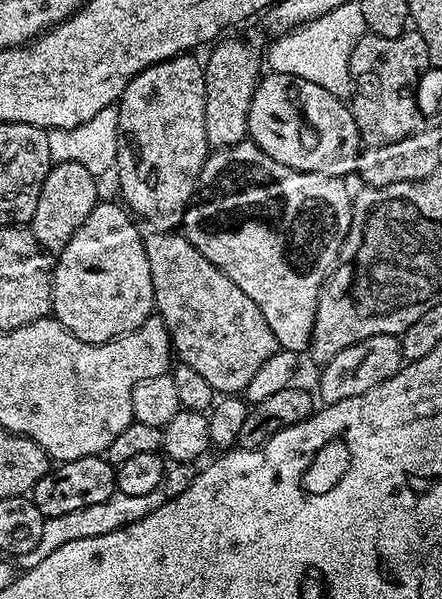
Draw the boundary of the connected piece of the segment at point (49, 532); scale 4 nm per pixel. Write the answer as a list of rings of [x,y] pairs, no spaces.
[[[163,487],[150,494],[141,495],[122,494],[117,491],[110,498],[106,498],[106,502],[97,502],[95,506],[86,506],[83,510],[73,510],[71,514],[47,517],[42,526],[41,540],[35,544],[34,550],[18,557],[19,567],[27,570],[38,566],[42,558],[54,554],[54,550],[58,550],[58,546],[66,546],[66,542],[78,542],[78,538],[98,538],[98,534],[110,534],[110,530],[130,526],[130,522],[138,522],[138,518],[146,518],[146,514],[158,510],[158,506],[162,506],[165,499]]]

